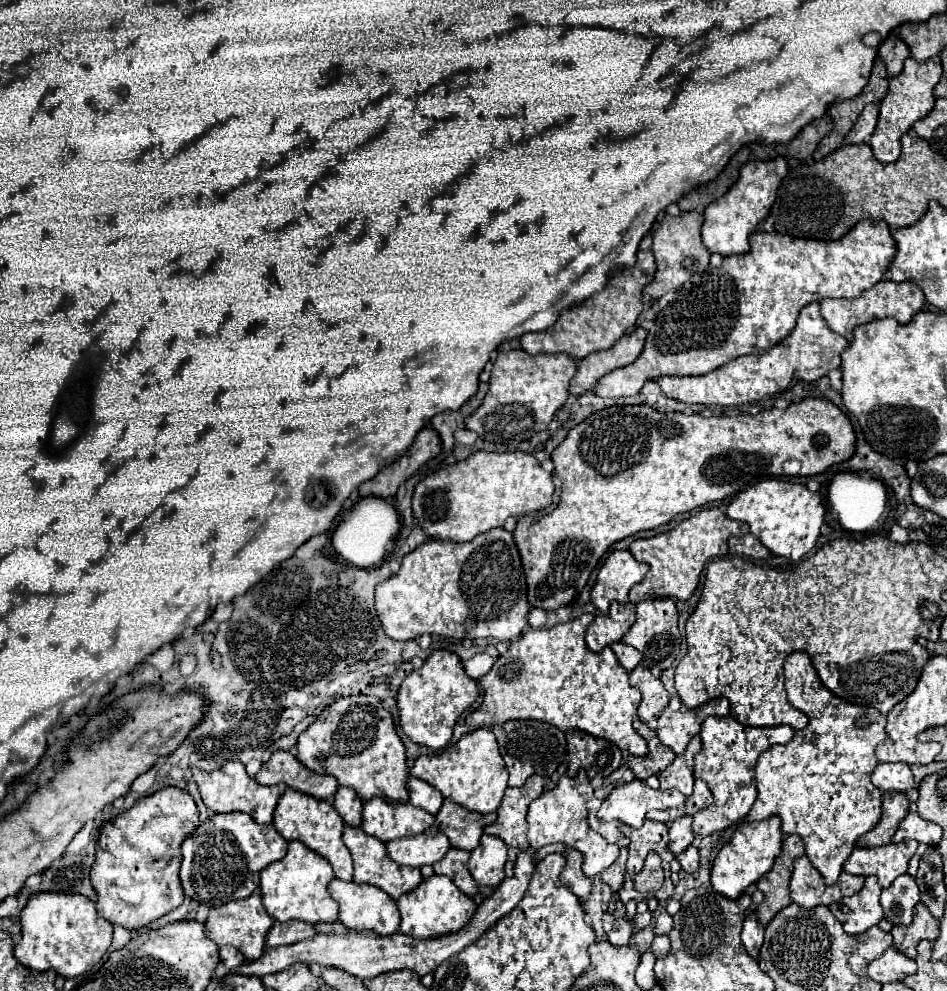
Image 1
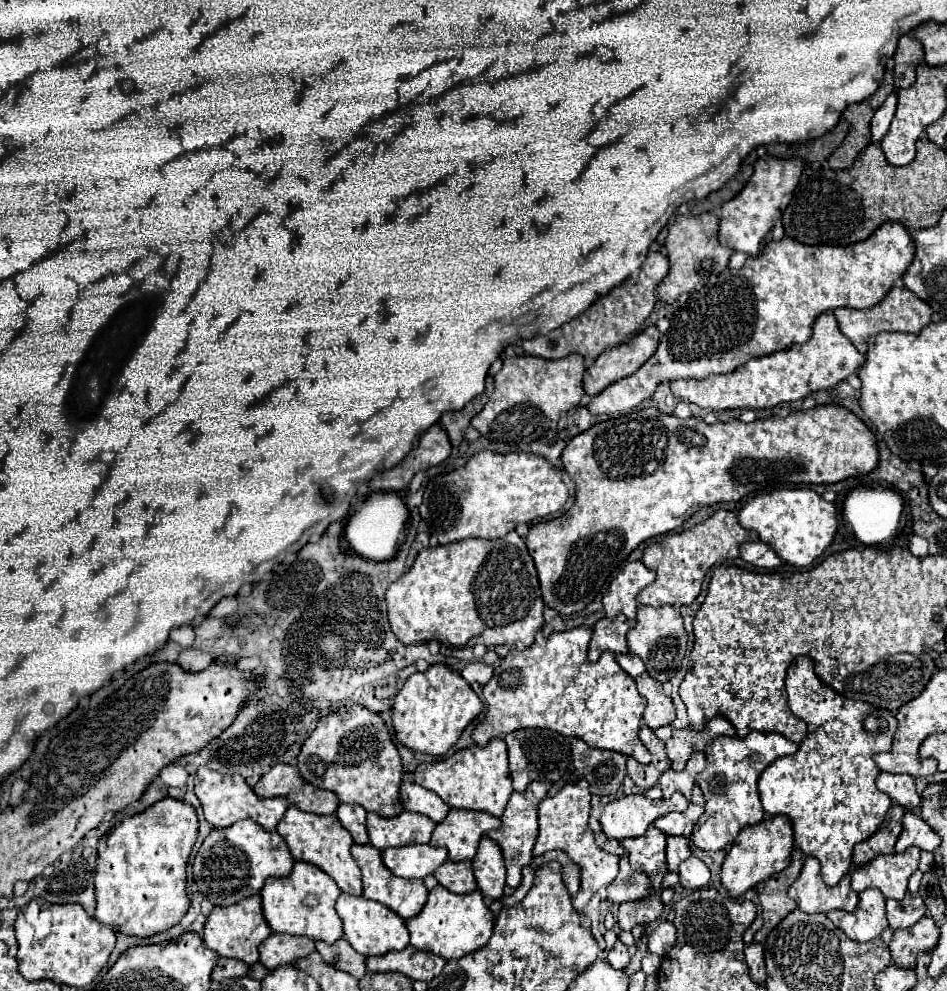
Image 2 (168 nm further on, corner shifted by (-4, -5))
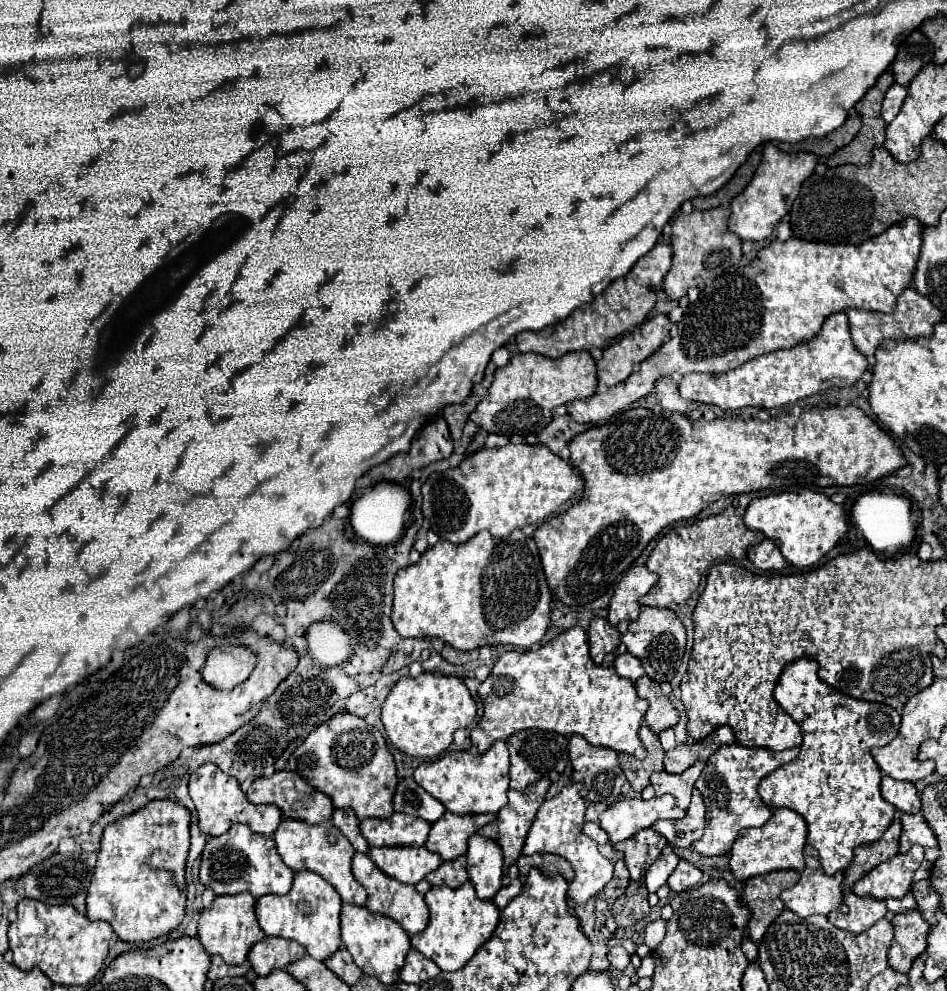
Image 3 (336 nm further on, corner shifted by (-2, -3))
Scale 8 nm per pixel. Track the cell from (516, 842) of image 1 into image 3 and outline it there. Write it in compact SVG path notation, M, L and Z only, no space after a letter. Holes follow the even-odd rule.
M541 779L539 783L533 783L523 791L509 791L509 805L497 813L497 819L493 823L477 831L479 835L499 843L507 867L519 859L525 835L545 799L549 785L549 779Z

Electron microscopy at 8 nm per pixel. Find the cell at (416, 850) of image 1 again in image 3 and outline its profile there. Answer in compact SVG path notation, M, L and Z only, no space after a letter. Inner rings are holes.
M371 847L367 855L385 875L409 885L419 883L441 865L439 855L425 847Z

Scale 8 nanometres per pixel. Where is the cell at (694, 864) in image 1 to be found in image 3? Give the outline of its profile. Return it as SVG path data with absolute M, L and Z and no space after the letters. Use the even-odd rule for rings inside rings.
M681 859L677 863L677 867L675 867L675 871L671 873L667 885L671 887L671 891L681 893L681 891L685 891L689 887L699 885L701 883L701 877L703 877L703 873L695 865L691 865L691 863L687 863L687 861Z

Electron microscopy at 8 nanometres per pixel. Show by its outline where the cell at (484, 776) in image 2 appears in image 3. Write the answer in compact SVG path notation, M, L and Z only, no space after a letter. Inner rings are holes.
M495 741L493 747L485 753L457 751L447 753L437 761L421 763L415 769L415 781L435 799L439 799L447 811L457 815L479 815L479 813L497 813L507 805L509 789L509 751L505 741Z

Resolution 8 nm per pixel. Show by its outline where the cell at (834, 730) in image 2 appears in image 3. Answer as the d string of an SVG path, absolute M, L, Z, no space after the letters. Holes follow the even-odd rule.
M801 657L789 663L783 673L779 675L779 681L775 685L773 697L779 703L779 707L801 727L803 743L801 753L795 761L775 769L771 775L767 775L759 783L759 795L763 803L767 803L771 809L775 807L787 807L797 811L805 817L809 835L807 843L813 845L819 851L819 861L827 875L835 875L837 871L843 871L853 861L853 849L863 843L873 843L881 839L881 835L887 831L887 827L895 819L895 807L887 803L881 797L879 783L881 783L881 769L871 757L871 747L875 745L887 745L891 743L899 733L901 715L883 703L869 703L861 699L847 697L821 681L817 677L817 663L811 657Z

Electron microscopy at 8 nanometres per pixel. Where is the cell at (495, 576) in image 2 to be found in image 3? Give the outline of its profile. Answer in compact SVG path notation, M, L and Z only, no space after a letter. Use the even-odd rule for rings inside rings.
M515 529L511 535L507 535L507 539L495 539L491 537L487 531L481 531L479 535L471 537L467 543L461 545L453 545L449 541L439 539L433 547L429 547L425 553L421 553L421 559L413 565L409 565L407 569L401 569L399 575L395 577L395 599L393 599L393 625L399 631L401 637L439 637L445 643L449 643L451 647L459 649L459 651L473 651L479 649L483 645L517 645L521 649L529 649L535 641L541 641L545 635L545 629L549 627L551 621L551 589L547 585L545 573L543 573L543 565L537 553L537 545L531 537L523 535L521 529Z

